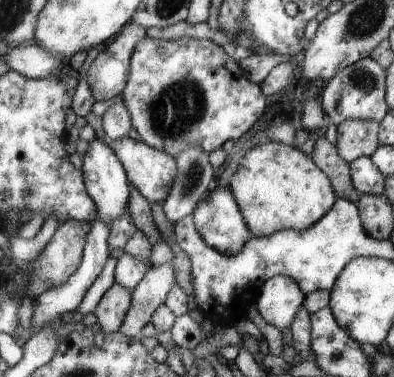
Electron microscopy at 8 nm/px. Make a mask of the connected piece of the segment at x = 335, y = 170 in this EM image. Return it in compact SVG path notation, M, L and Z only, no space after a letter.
M326 137L317 139L311 151L311 159L329 177L331 187L338 198L353 201L355 204L359 202L362 195L354 187L350 165L338 153L336 145L329 143Z

